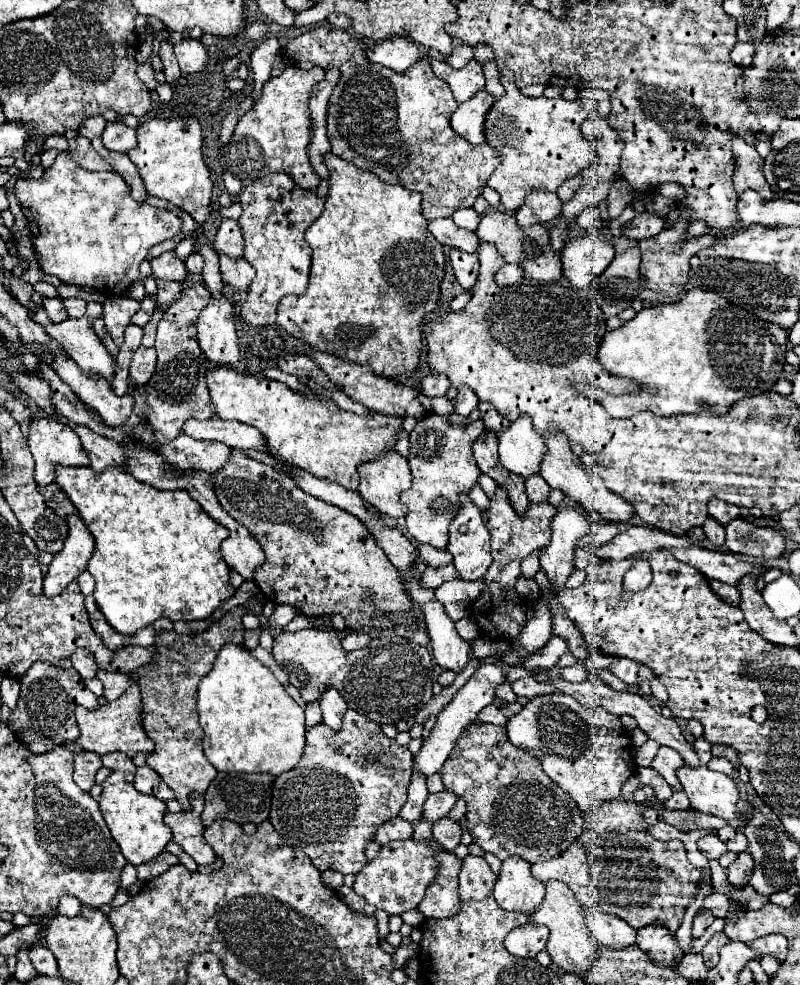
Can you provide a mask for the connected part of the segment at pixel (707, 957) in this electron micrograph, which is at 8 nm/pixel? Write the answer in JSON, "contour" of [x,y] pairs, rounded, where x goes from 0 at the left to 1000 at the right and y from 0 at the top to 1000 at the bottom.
{"contour":[[[898,946],[898,948],[893,948],[893,950],[885,954],[885,958],[883,958],[880,964],[878,964],[883,983],[893,983],[893,981],[898,979],[898,973],[900,973],[898,966],[900,966],[900,962],[903,962],[905,958],[910,958],[910,950],[908,950],[905,946]]]}

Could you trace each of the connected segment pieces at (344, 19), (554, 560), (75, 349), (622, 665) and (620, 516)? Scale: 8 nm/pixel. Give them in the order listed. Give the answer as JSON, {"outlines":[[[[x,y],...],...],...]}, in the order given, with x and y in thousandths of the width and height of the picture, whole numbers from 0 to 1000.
{"outlines":[[[[425,12],[413,14],[413,16],[410,16],[410,22],[413,22],[413,26],[418,26],[418,28],[428,28],[428,30],[435,30],[435,28],[440,26],[440,20],[438,20],[435,16],[425,14]]],[[[700,516],[690,526],[690,544],[680,554],[675,573],[693,595],[705,595],[710,585],[718,581],[718,556],[725,546],[738,540],[738,530],[733,522],[718,516]]],[[[110,307],[110,313],[108,313],[108,319],[103,321],[103,323],[98,323],[98,325],[93,325],[93,323],[85,323],[85,325],[80,325],[80,327],[75,327],[75,329],[68,329],[63,323],[60,323],[60,319],[55,317],[55,311],[50,309],[50,311],[43,311],[40,313],[40,325],[45,327],[45,329],[50,329],[80,355],[83,355],[83,359],[103,374],[103,376],[108,376],[108,378],[120,378],[120,380],[125,380],[128,384],[135,384],[140,389],[140,384],[143,382],[145,364],[135,363],[135,369],[133,370],[133,361],[130,361],[130,357],[123,357],[123,359],[118,359],[118,347],[125,347],[125,343],[118,339],[118,335],[115,335],[115,327],[123,323],[123,321],[128,321],[128,311],[123,309],[123,307]]],[[[768,668],[765,674],[760,676],[760,680],[775,688],[778,692],[783,692],[785,696],[793,696],[795,692],[795,684],[798,684],[798,672],[785,672],[785,668]]],[[[693,439],[693,441],[683,441],[680,443],[680,449],[685,453],[685,461],[680,463],[680,469],[678,469],[678,475],[675,475],[675,483],[688,491],[688,495],[695,495],[695,497],[703,497],[705,504],[715,506],[718,510],[723,510],[728,516],[733,516],[738,522],[748,522],[753,524],[753,528],[758,530],[768,530],[768,532],[775,532],[775,530],[785,530],[795,520],[793,520],[793,514],[788,510],[783,510],[780,506],[770,504],[768,499],[763,499],[755,491],[755,487],[733,477],[733,473],[723,467],[723,463],[713,457],[713,451],[710,447]]]]}

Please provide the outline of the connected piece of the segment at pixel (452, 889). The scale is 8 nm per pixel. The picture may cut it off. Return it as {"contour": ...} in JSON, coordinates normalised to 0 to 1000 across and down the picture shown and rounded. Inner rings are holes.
{"contour":[[[550,865],[545,869],[548,887],[533,904],[530,914],[520,920],[520,924],[530,932],[565,932],[575,924],[575,910],[573,910],[573,887],[578,873],[568,867]]]}

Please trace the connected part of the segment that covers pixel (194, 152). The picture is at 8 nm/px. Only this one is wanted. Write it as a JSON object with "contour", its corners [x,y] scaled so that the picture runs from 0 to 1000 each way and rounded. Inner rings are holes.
{"contour":[[[198,118],[175,126],[170,130],[170,138],[173,146],[160,154],[160,158],[170,166],[185,197],[220,207],[248,227],[255,227],[263,219],[265,183],[263,173],[253,162],[250,124],[240,118]]]}

